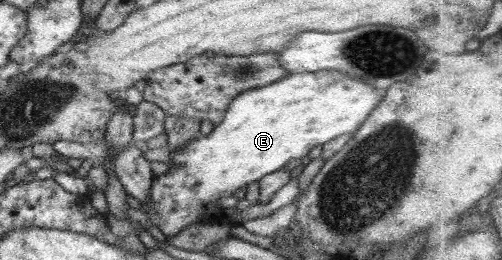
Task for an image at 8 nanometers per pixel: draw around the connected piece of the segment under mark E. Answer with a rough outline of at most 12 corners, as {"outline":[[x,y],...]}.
{"outline":[[333,69],[229,102],[140,210],[165,238],[356,131],[382,93]]}

